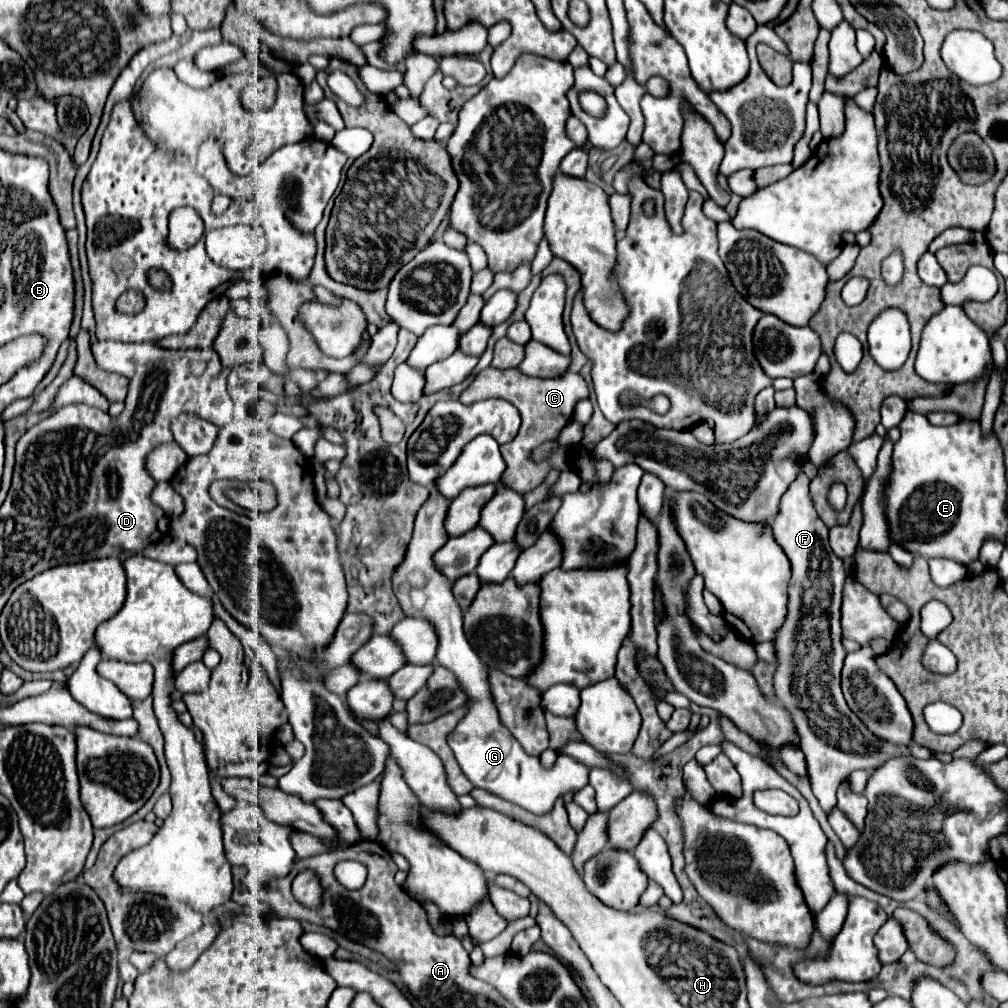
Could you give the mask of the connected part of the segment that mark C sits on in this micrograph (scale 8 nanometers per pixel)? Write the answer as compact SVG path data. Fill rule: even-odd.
M487 368L481 374L477 374L477 378L471 382L471 386L461 394L461 402L463 404L473 404L479 400L487 400L487 398L503 398L507 402L511 402L519 412L521 412L521 432L517 434L517 438L505 446L501 446L501 454L503 460L507 464L501 482L507 488L513 488L515 492L527 494L531 490L535 490L545 476L549 474L549 470L567 470L571 464L571 454L565 448L553 448L553 452L541 460L541 462L533 462L531 460L531 452L545 444L545 442L557 442L559 432L567 426L567 422L573 416L575 404L583 398L589 398L589 388L587 382L573 372L567 372L561 378L533 378L527 376L519 370L497 370L497 368Z

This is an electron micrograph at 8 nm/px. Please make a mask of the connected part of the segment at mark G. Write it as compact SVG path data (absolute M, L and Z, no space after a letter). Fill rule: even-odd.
M433 488L425 504L419 508L415 518L413 540L403 560L405 564L397 566L397 570L393 572L393 592L407 616L425 618L435 626L439 634L439 650L435 660L439 666L455 672L461 688L469 696L467 702L469 712L449 734L449 746L463 774L473 782L475 788L489 790L513 804L519 804L521 808L533 814L545 814L553 808L559 796L581 790L589 780L590 769L565 754L559 754L553 768L543 768L539 758L525 754L525 750L513 738L513 734L501 724L489 692L489 682L487 682L489 668L473 652L463 634L463 612L451 592L453 584L445 580L445 576L441 576L437 568L433 568L433 552L437 552L437 548L443 548L445 540L449 540L449 534L443 524L449 504L451 502L445 500L445 496L437 492L437 488Z

